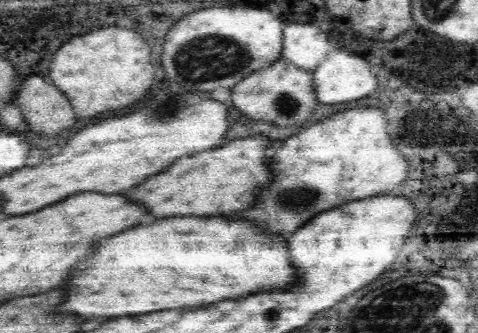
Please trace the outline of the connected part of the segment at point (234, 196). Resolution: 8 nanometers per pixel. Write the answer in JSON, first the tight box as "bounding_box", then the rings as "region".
{"bounding_box":[124,136,270,216],"region":[[[262,136],[232,140],[222,148],[206,150],[202,154],[192,154],[178,158],[162,174],[146,178],[134,190],[124,192],[130,200],[146,206],[146,210],[156,216],[216,216],[232,214],[252,206],[260,188],[266,186],[270,172],[266,168],[268,142]]]}

